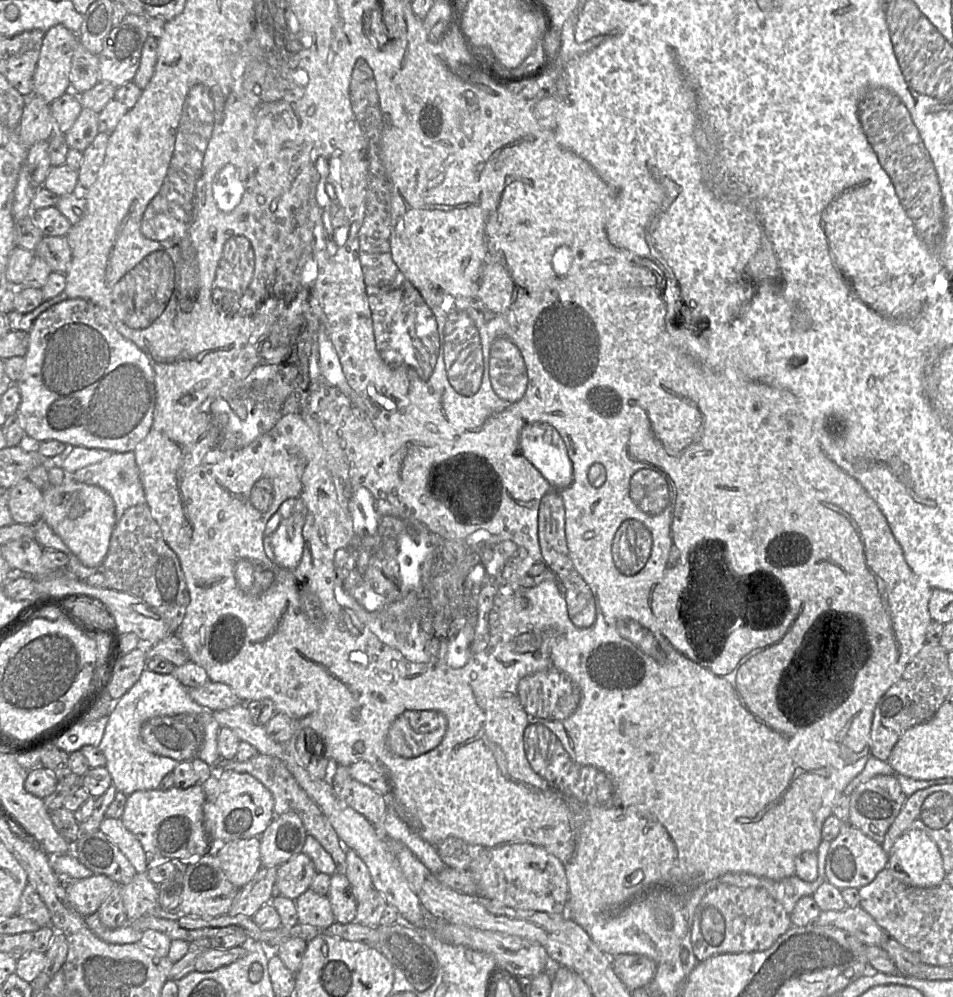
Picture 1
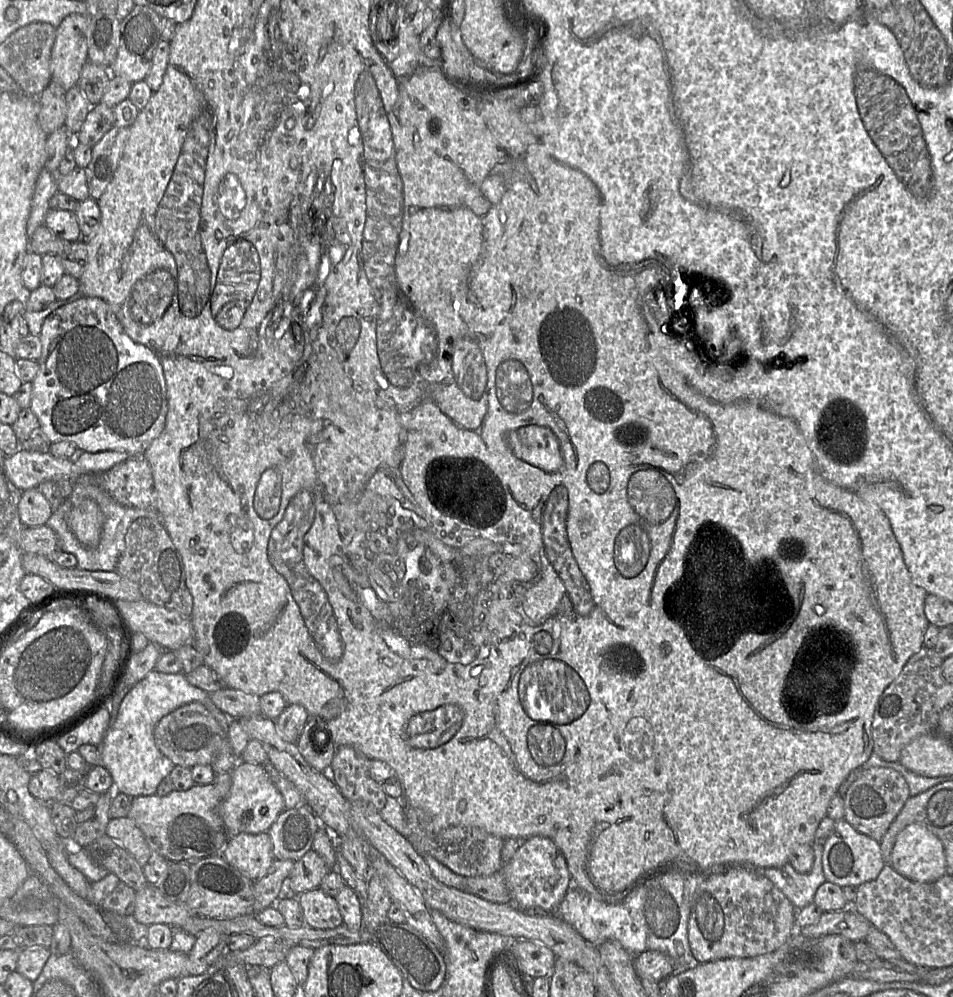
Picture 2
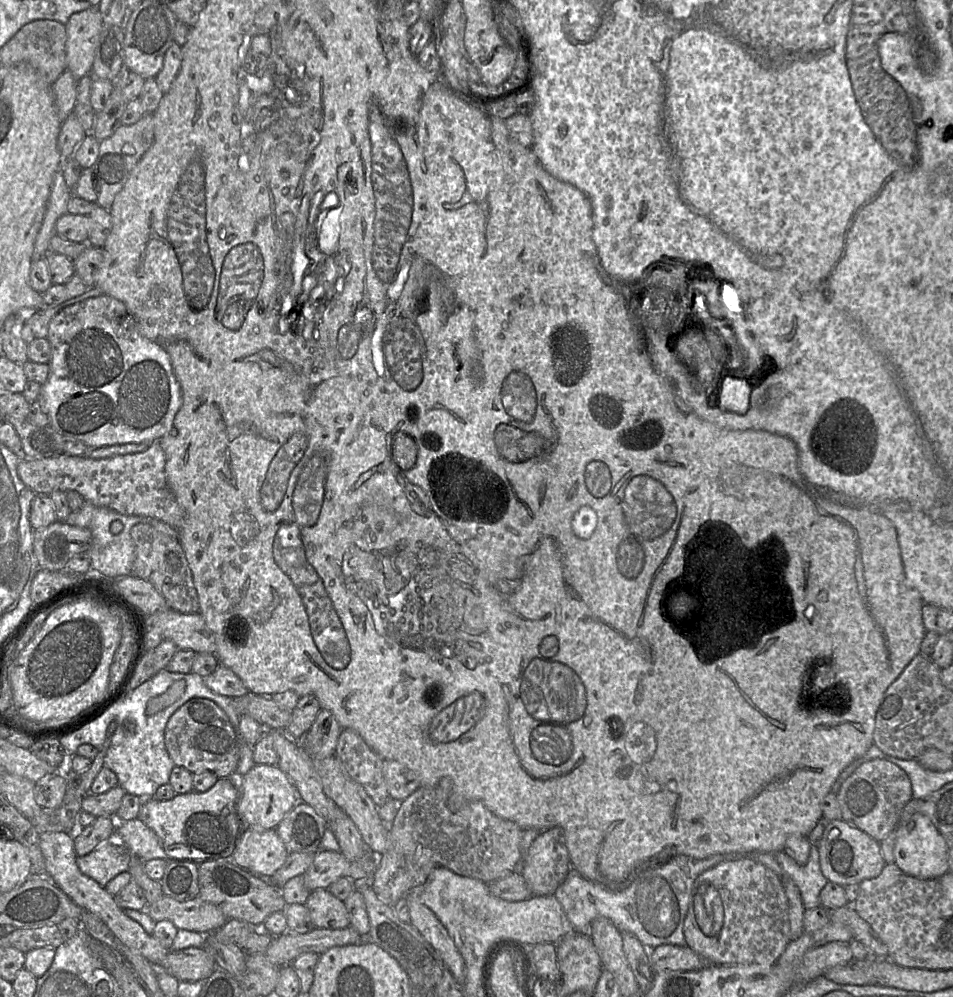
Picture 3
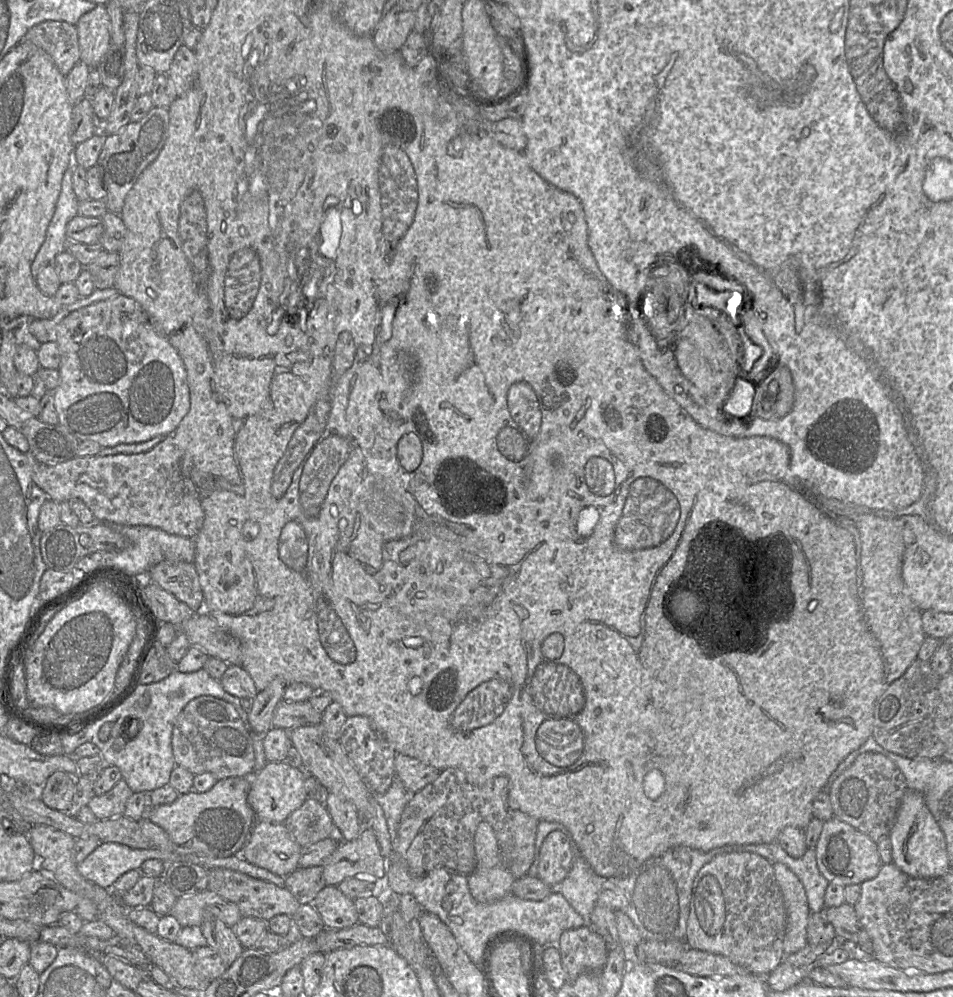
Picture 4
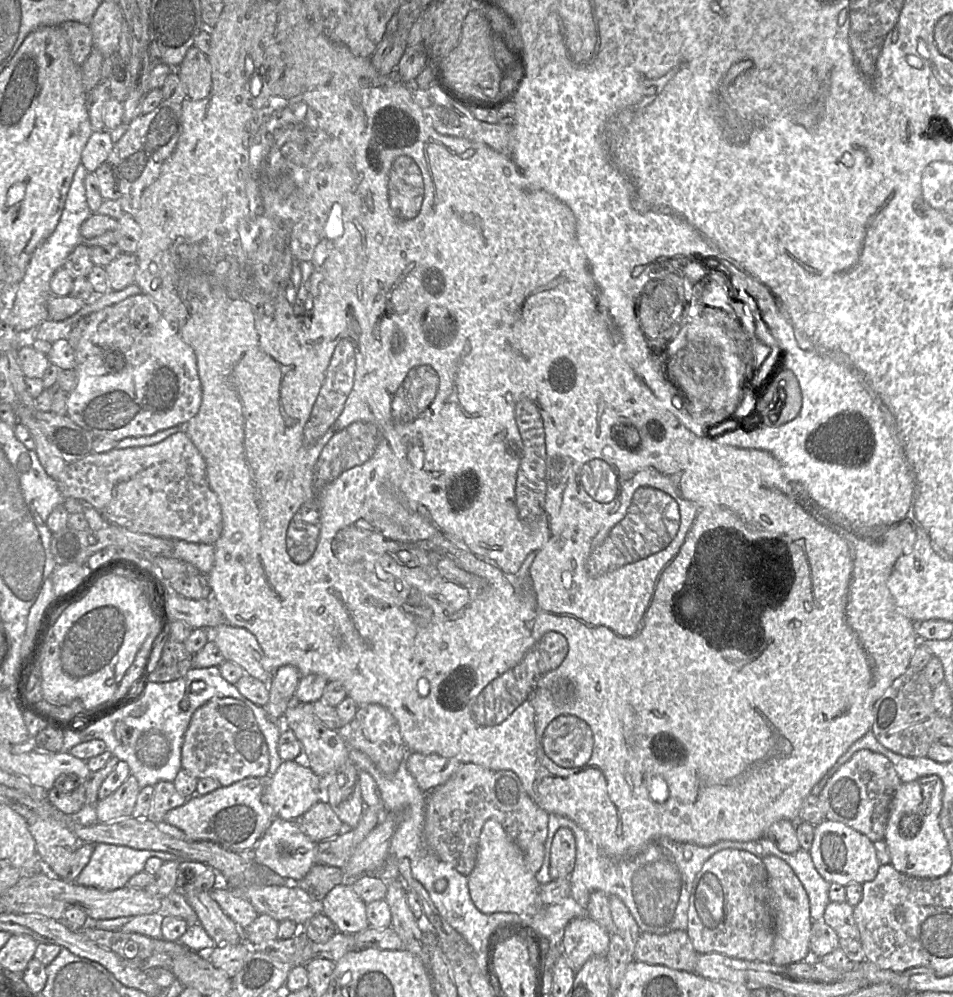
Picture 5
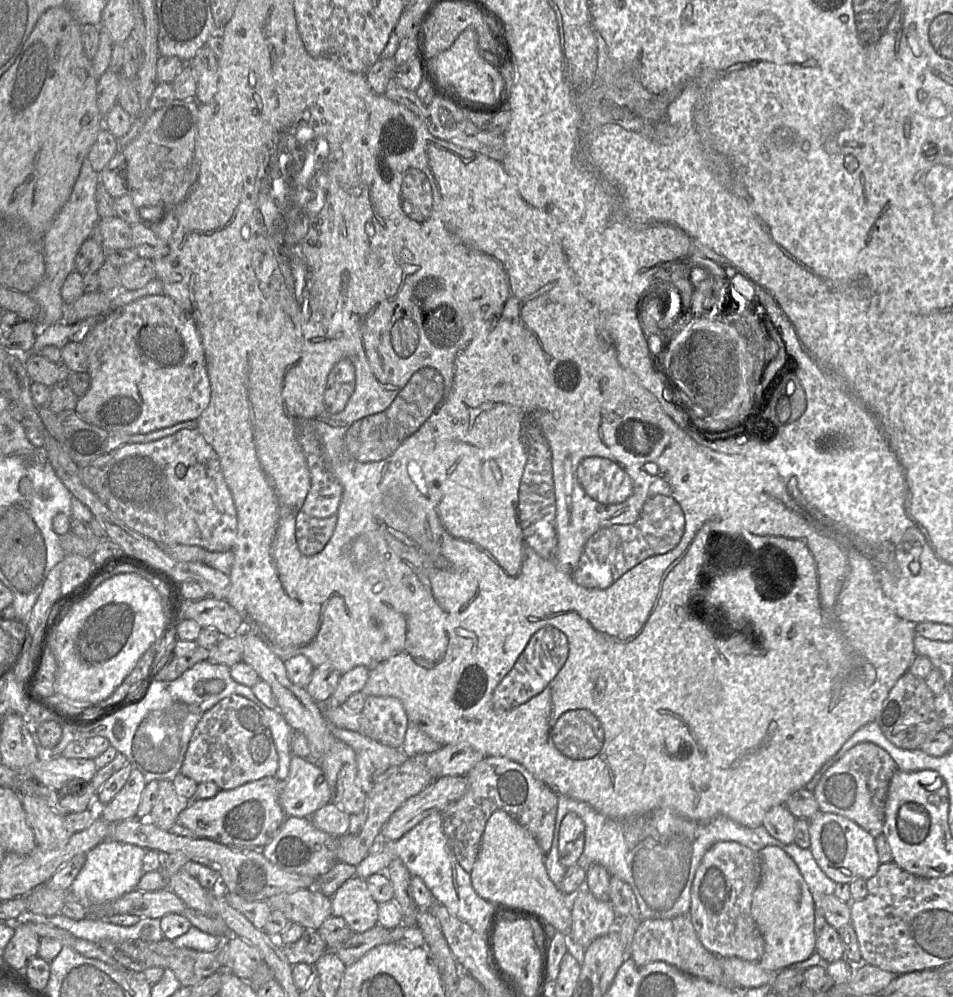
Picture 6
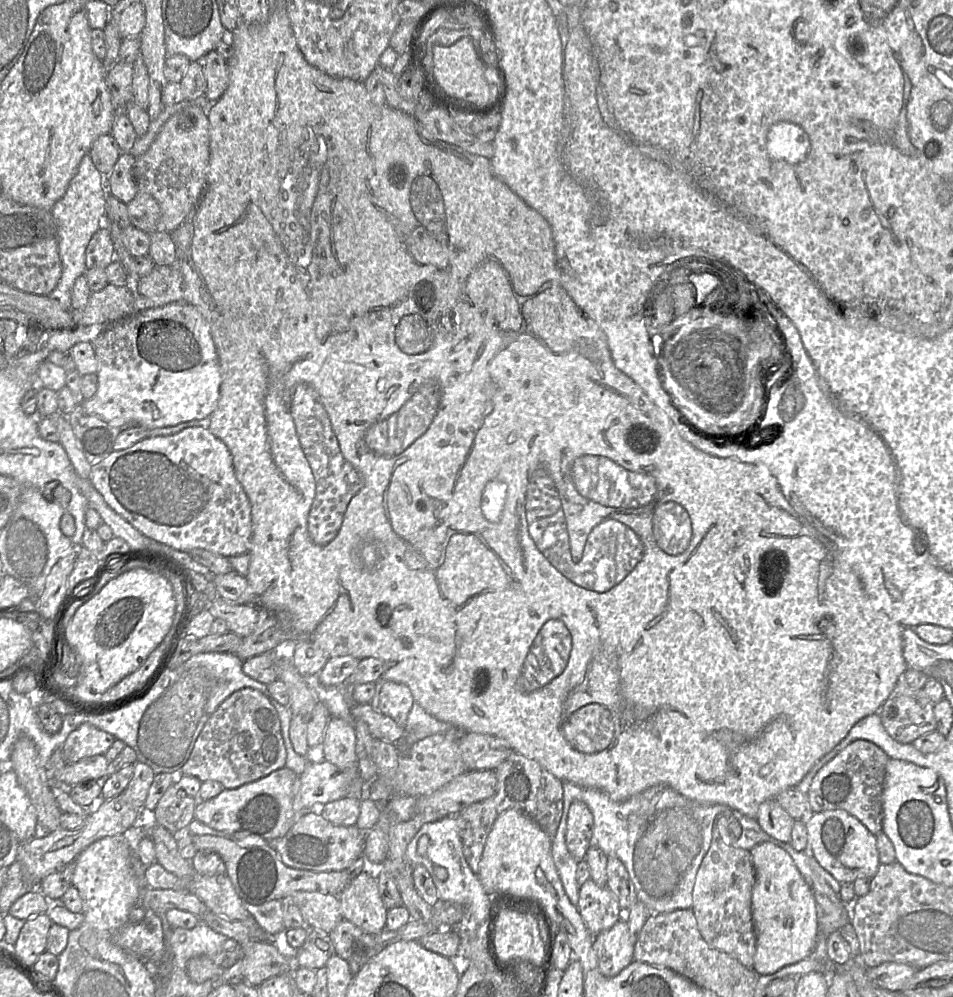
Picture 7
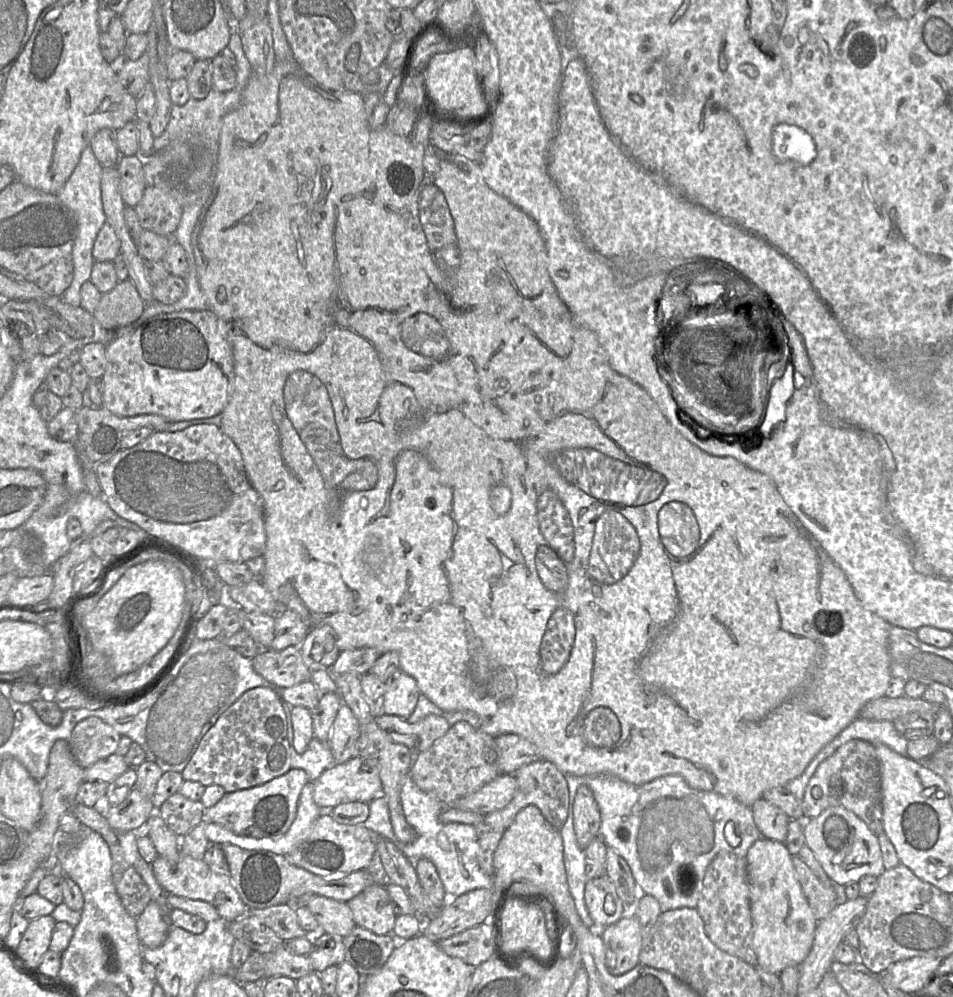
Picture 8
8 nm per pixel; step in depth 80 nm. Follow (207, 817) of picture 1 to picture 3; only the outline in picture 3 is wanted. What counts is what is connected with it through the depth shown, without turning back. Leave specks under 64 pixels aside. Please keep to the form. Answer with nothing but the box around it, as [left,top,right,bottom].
[237,764,299,829]

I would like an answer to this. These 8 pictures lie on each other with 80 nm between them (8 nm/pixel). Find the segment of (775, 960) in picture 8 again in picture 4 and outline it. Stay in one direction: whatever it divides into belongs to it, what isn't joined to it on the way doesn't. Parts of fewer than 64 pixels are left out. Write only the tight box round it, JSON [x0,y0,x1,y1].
[772,864,810,956]

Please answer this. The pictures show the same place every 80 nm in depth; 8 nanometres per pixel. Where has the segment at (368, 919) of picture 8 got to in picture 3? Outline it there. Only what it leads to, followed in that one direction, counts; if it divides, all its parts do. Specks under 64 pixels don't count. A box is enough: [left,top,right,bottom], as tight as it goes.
[305,889,350,929]

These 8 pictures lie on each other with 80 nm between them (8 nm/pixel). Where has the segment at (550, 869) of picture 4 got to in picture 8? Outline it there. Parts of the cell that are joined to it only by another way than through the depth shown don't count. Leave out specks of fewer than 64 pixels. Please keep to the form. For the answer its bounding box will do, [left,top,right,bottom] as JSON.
[573,785,600,850]

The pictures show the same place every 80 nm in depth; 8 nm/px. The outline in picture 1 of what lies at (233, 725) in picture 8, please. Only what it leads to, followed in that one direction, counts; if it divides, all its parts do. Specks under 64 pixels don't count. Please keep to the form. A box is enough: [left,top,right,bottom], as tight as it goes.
[140,714,204,762]

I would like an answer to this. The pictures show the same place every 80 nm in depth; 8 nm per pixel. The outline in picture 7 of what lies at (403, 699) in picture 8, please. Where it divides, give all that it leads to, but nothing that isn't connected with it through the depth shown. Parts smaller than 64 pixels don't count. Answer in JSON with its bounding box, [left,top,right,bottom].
[368,680,415,727]

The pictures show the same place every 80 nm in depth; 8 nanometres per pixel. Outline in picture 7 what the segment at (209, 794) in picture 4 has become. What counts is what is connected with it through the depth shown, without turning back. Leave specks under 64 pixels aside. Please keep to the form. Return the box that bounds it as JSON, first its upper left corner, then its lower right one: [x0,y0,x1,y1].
[194,767,299,840]

